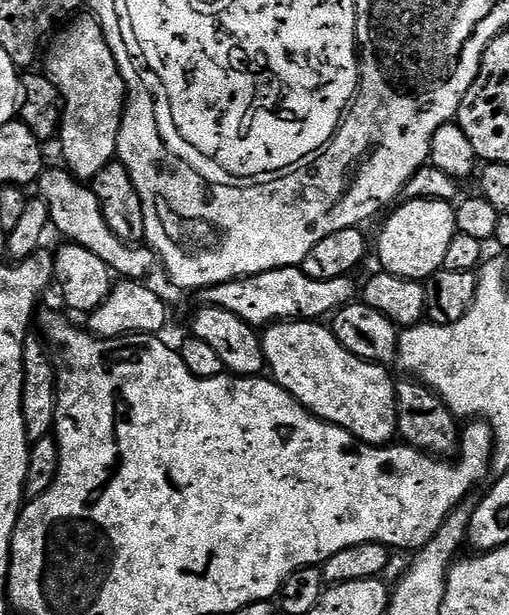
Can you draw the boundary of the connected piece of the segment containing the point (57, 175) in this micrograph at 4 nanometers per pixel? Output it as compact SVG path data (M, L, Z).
M47 167L36 183L39 199L47 204L49 223L64 235L65 239L80 244L97 254L109 268L123 279L145 279L153 266L156 266L155 253L149 247L128 245L113 234L106 225L101 204L91 187L79 181L65 167Z

